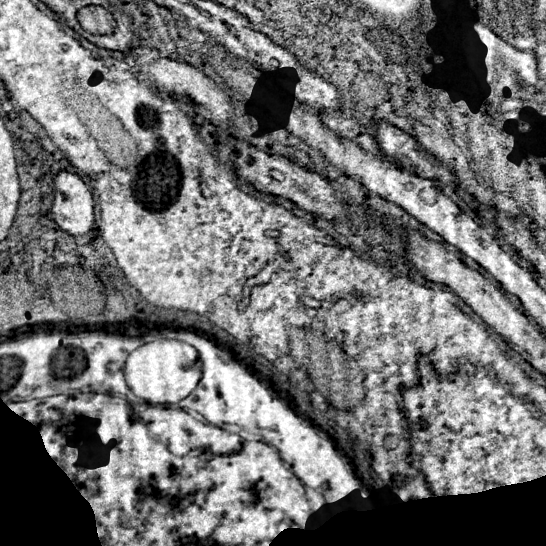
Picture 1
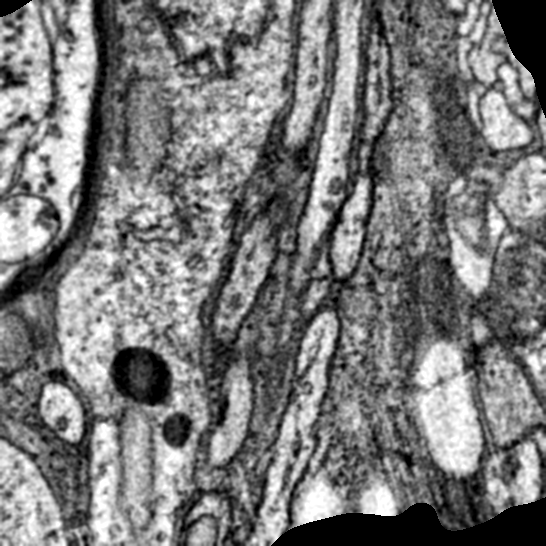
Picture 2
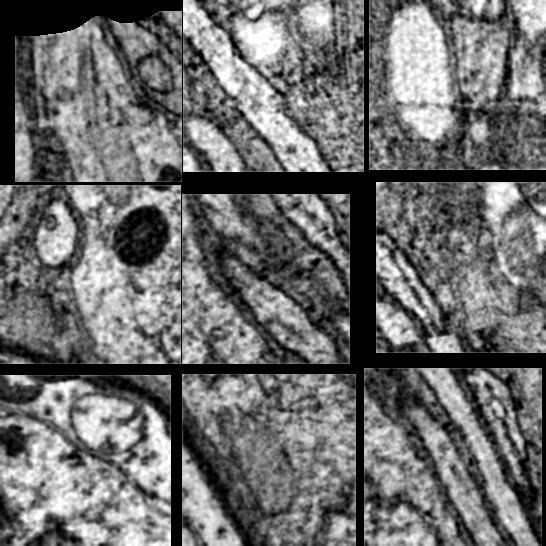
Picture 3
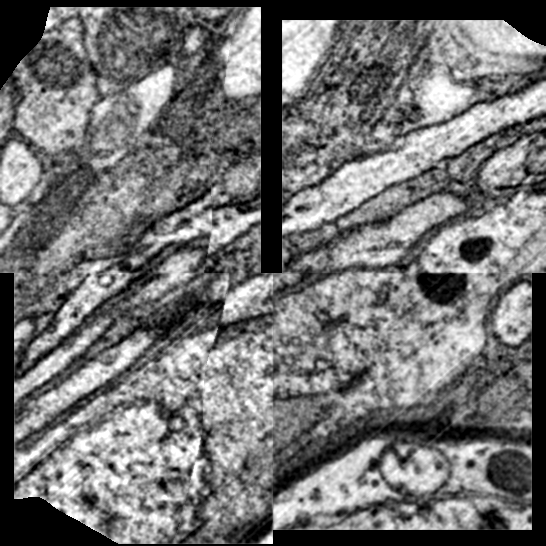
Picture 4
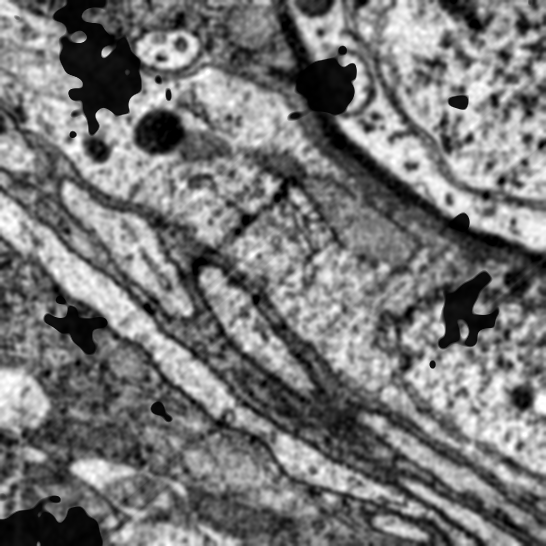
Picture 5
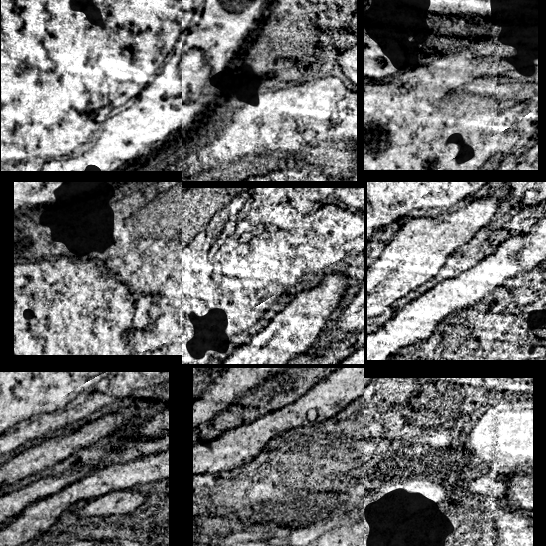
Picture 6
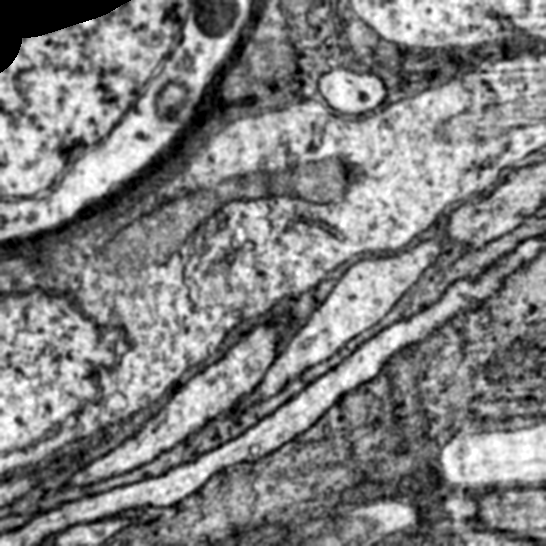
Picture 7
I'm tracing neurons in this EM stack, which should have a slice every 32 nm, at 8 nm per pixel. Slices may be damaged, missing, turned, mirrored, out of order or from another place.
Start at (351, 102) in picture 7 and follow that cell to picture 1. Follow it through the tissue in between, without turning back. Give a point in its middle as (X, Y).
(72, 208)

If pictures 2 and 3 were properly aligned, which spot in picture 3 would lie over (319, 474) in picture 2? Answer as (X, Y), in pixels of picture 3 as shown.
(273, 66)

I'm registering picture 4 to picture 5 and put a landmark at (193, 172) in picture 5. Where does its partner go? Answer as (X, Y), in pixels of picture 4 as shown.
(390, 292)

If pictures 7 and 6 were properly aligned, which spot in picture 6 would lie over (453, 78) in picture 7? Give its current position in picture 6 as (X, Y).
(471, 45)

